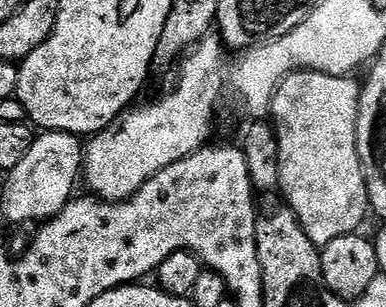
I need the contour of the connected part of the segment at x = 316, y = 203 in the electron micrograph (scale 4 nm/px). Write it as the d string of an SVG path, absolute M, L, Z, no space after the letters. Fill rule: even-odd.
M295 70L278 86L270 106L272 125L278 136L278 185L281 193L286 193L285 205L298 218L308 240L319 248L340 236L355 233L370 210L370 197L356 140L362 95L359 79L356 79L354 76L333 78L315 70Z

